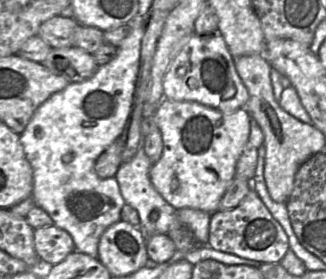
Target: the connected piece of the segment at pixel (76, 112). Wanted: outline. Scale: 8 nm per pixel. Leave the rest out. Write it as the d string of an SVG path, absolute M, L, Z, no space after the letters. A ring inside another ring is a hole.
M136 16L135 19L127 24L129 24L129 32L120 45L116 47L117 52L115 57L105 65L98 66L96 72L89 79L81 82L70 82L64 89L52 94L35 110L24 132L20 134L20 140L24 147L24 152L33 169L32 197L34 198L36 205L49 214L54 225L67 231L71 235L76 251L88 254L94 258L98 258L98 245L101 235L109 226L121 220L120 212L125 204L115 177L100 178L95 171L95 163L100 154L103 153L103 151L123 132L133 104L136 81L140 67L140 50L143 38L142 17Z

